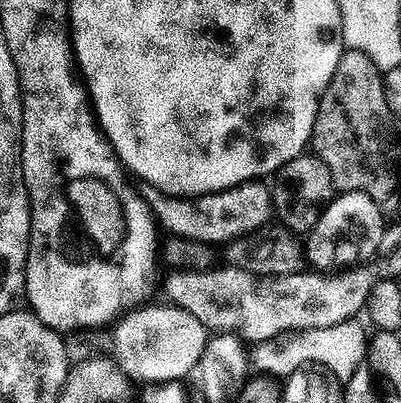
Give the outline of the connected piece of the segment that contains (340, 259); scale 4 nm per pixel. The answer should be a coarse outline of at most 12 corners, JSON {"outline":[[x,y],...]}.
{"outline":[[337,194],[307,232],[305,258],[340,271],[384,239],[381,206]]}

